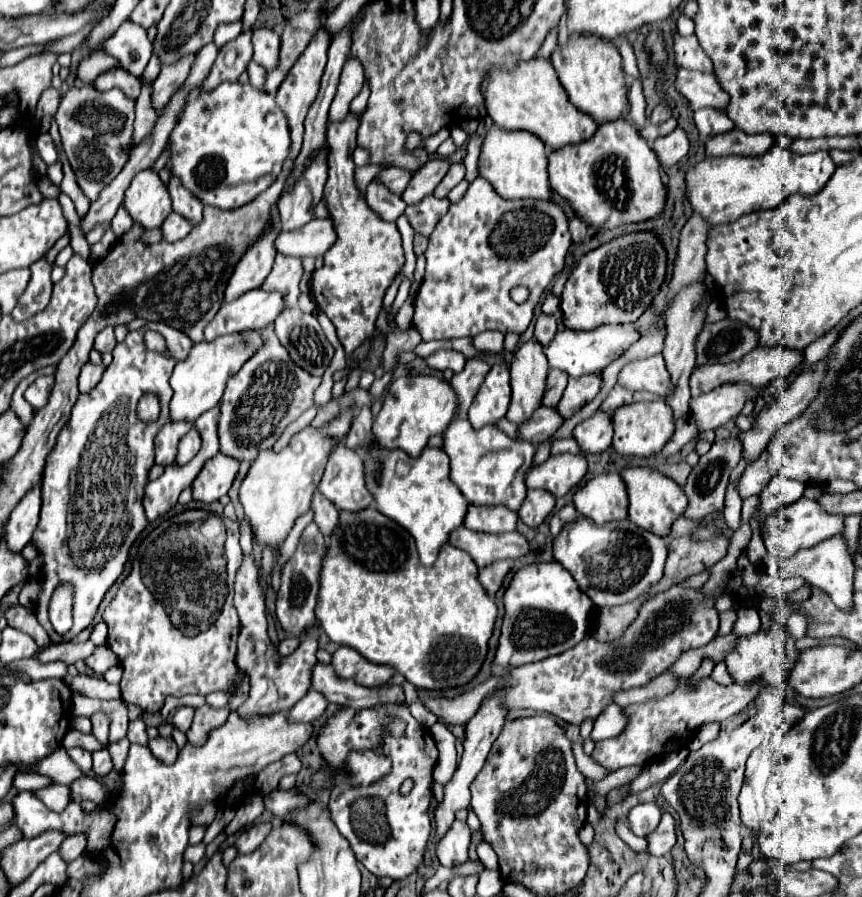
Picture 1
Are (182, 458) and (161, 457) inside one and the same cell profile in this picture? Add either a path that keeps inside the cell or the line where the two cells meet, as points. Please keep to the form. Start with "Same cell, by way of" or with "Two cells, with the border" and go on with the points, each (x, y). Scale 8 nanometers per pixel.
Two cells, with the border (173, 464), (178, 452), (178, 445), (180, 439), (182, 439), (184, 435), (187, 435), (189, 433), (189, 430), (195, 428)

